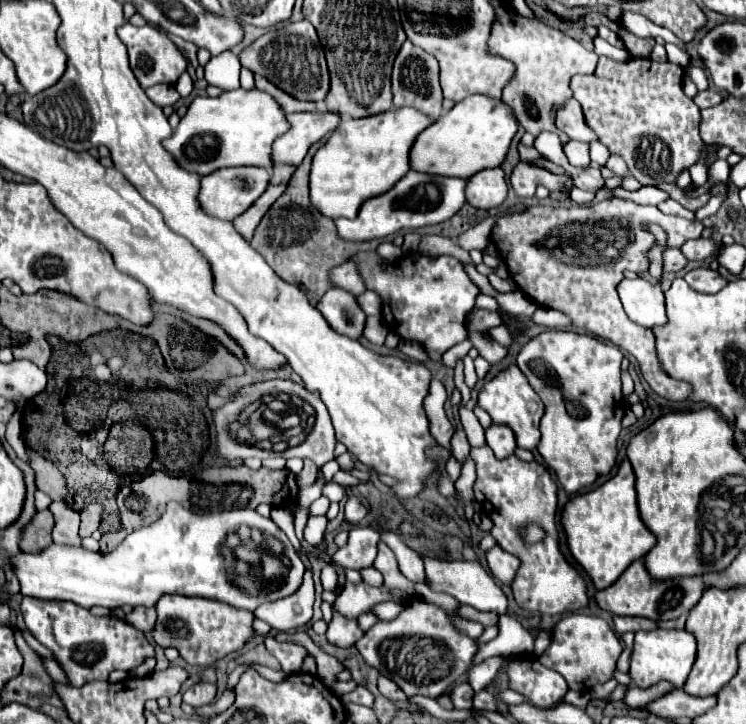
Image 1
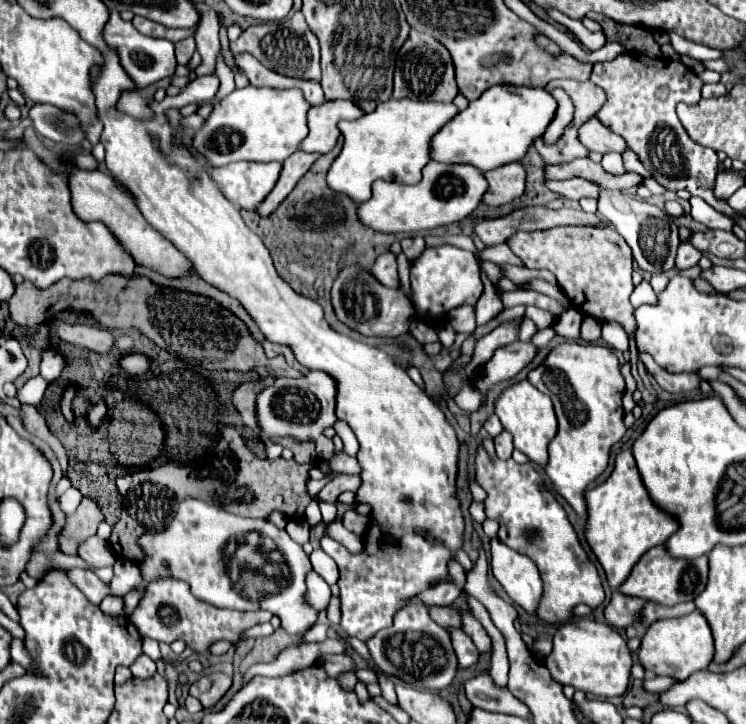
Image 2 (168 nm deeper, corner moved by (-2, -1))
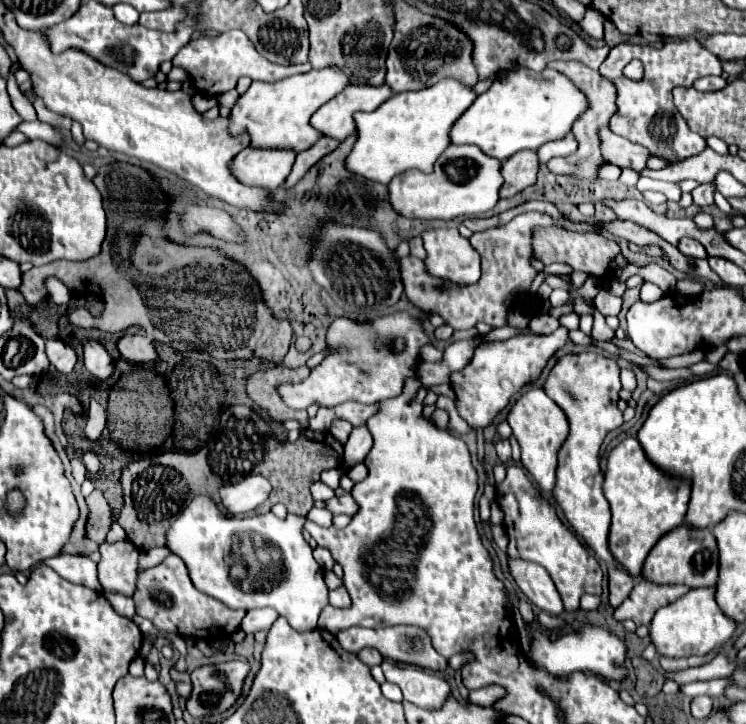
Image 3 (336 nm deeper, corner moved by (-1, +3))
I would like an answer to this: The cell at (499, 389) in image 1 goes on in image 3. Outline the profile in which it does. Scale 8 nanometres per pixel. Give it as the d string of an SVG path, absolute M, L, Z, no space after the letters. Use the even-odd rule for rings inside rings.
M532 388L530 392L522 394L508 412L508 424L512 428L512 436L518 440L522 450L522 464L534 476L534 480L544 490L554 488L554 472L556 472L556 452L560 444L566 440L568 420L564 412L552 402L542 388Z

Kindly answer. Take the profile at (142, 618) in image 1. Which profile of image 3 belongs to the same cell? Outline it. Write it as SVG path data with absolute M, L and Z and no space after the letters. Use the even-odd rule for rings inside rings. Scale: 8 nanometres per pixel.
M70 554L54 556L48 558L48 566L54 568L62 578L74 584L90 586L92 590L100 592L100 580L96 578L96 564L88 556L70 556Z

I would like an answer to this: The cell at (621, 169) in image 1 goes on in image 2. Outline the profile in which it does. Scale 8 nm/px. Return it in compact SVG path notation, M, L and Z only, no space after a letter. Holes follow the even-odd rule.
M627 152L627 154L623 154L623 162L625 162L625 168L629 170L629 172L637 172L637 174L641 174L641 176L651 176L651 172L647 172L647 168L641 164L641 160L639 160L639 156L635 154L635 152Z

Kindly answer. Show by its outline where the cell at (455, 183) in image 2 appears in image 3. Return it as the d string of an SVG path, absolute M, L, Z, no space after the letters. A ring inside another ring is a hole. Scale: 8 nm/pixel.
M450 144L436 160L432 174L406 170L392 178L388 184L388 202L392 204L392 210L404 218L452 220L456 216L472 216L492 210L498 202L500 186L500 162L496 158L482 154L476 146Z

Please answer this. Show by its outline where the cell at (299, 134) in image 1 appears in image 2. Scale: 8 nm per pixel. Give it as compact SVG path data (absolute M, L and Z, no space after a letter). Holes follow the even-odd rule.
M327 100L319 106L313 106L309 110L309 136L305 138L305 142L301 144L301 150L309 150L309 152L319 152L319 154L325 154L329 150L335 148L339 136L341 136L341 130L339 130L339 122L341 120L355 120L363 116L363 110L353 104L353 102L347 102L347 100Z

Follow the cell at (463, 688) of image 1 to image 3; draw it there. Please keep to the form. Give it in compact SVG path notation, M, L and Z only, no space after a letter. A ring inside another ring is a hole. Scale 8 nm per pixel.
M482 686L478 690L470 690L470 702L478 706L494 706L505 694L502 686Z

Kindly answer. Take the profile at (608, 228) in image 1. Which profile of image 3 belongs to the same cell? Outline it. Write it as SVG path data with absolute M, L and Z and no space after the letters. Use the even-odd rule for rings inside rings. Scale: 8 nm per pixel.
M536 230L536 234L532 234L532 250L536 254L536 260L540 260L544 266L552 262L562 262L568 264L574 272L584 272L602 282L608 282L612 274L610 264L620 254L620 246L604 234L594 234L594 232L578 234L568 230Z

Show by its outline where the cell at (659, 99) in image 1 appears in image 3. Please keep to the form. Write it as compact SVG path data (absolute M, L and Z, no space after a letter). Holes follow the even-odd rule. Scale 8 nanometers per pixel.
M686 38L686 42L664 44L658 50L640 44L618 44L602 62L600 74L604 74L604 78L608 78L616 86L616 114L610 118L608 124L614 134L652 150L652 156L656 158L666 158L670 166L690 156L698 156L708 148L706 140L686 126L684 118L672 102L672 90L676 86L692 86L694 80L702 76L722 74L720 60L712 52L702 48L694 38ZM634 58L644 64L642 80L630 80L622 72L626 62Z

